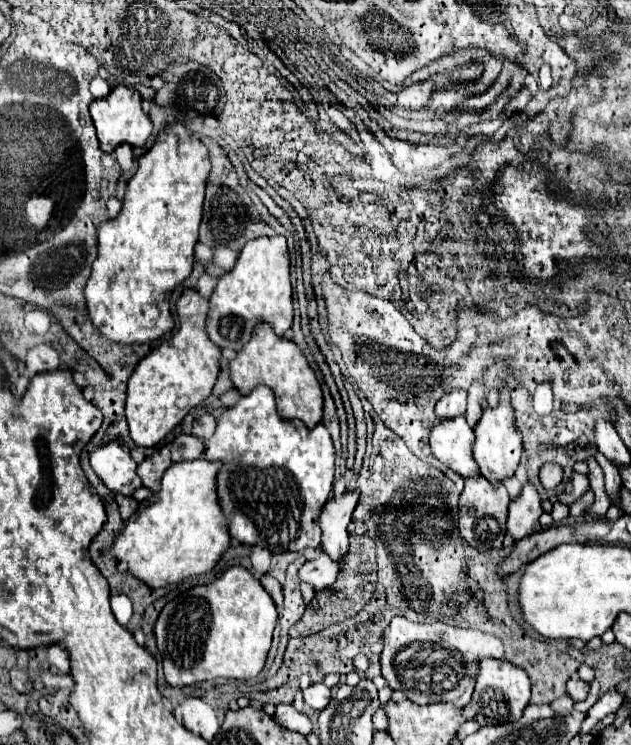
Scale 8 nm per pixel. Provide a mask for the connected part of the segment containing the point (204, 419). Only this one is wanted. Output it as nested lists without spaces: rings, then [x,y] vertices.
[[[202,414],[200,418],[194,420],[194,430],[192,434],[202,438],[204,442],[214,434],[214,428],[216,428],[216,418],[212,414]]]

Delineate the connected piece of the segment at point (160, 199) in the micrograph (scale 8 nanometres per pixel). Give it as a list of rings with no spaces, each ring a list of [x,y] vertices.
[[[174,122],[164,128],[154,146],[138,158],[138,170],[128,180],[120,214],[98,226],[98,256],[92,262],[92,274],[84,286],[84,298],[90,322],[98,334],[110,338],[110,342],[146,344],[172,330],[174,322],[170,316],[168,298],[170,292],[192,272],[208,172],[208,148],[200,140],[192,140],[182,122]]]

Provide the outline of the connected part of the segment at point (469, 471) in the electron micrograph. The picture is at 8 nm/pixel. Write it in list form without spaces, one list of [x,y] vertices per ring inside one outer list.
[[[464,416],[440,422],[430,430],[432,454],[464,478],[478,474],[478,466],[472,458],[472,444],[474,430],[468,426]]]

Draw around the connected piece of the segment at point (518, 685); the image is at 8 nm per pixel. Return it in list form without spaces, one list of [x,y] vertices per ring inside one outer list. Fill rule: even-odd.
[[[494,658],[480,660],[476,690],[468,704],[468,710],[472,712],[474,720],[480,726],[500,726],[506,722],[518,722],[518,718],[522,718],[524,708],[528,706],[528,700],[530,700],[530,680],[524,670],[516,668],[508,660],[494,660]]]

